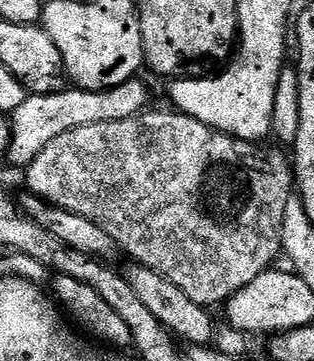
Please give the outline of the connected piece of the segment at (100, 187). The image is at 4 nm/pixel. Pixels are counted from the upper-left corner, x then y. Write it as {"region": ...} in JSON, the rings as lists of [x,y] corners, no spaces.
{"region":[[[180,111],[153,112],[138,113],[131,119],[119,119],[115,123],[91,123],[87,127],[67,131],[63,135],[59,135],[59,139],[51,139],[51,143],[47,143],[47,147],[43,147],[43,151],[39,151],[36,159],[24,170],[25,181],[29,184],[28,192],[44,201],[46,205],[54,205],[60,209],[71,211],[83,219],[91,219],[91,223],[103,227],[103,231],[107,231],[107,235],[111,235],[118,250],[126,249],[133,256],[132,260],[136,264],[146,265],[151,271],[171,279],[171,283],[175,283],[175,287],[179,287],[179,291],[191,295],[191,299],[195,299],[195,303],[206,307],[224,306],[230,297],[235,296],[243,287],[247,287],[251,283],[251,279],[266,272],[276,262],[273,261],[276,257],[282,256],[283,215],[287,211],[287,203],[295,189],[294,178],[292,176],[284,177],[277,170],[272,155],[264,153],[261,147],[252,141],[241,141],[237,137],[229,137],[226,133],[207,127]]]}

